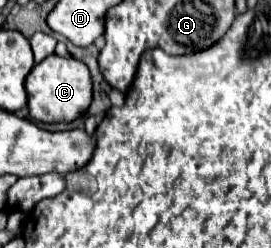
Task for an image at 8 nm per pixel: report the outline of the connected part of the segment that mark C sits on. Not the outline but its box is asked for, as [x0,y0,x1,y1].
[25,55,93,123]

